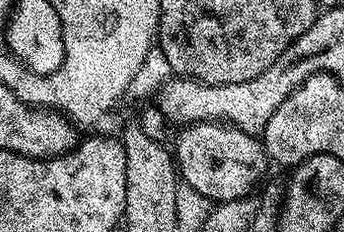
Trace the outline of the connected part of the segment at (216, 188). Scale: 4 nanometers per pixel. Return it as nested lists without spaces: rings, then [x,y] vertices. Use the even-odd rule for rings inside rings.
[[[200,121],[181,130],[178,142],[172,145],[176,169],[181,180],[211,203],[235,201],[251,196],[267,176],[268,158],[261,140],[253,133],[245,133],[229,123]]]

